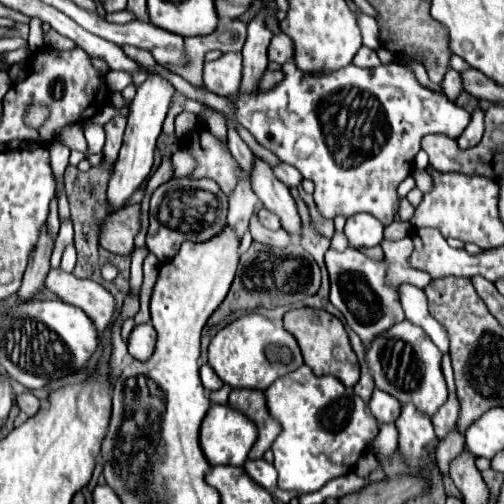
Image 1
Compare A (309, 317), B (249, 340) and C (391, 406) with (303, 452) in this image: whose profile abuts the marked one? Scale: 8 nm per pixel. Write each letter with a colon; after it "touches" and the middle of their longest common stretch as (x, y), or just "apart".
A: touches (326, 374)
B: touches (283, 375)
C: touches (372, 414)

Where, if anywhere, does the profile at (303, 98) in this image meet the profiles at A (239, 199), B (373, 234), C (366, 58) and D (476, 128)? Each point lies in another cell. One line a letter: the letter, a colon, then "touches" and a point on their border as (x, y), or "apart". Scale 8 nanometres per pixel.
A: apart
B: touches (369, 213)
C: touches (365, 67)
D: touches (464, 128)

